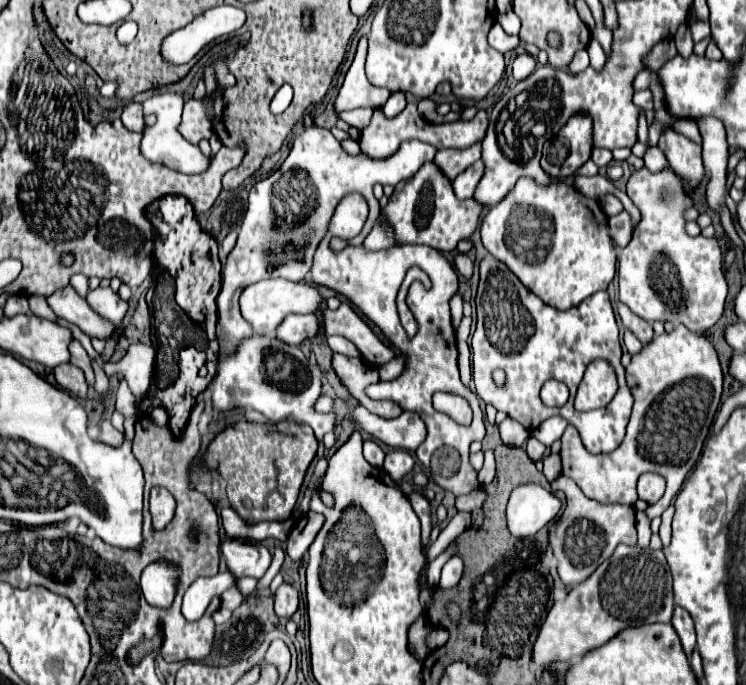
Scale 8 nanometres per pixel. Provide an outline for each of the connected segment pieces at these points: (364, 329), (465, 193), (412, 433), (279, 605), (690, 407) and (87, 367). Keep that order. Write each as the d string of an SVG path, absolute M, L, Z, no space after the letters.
M344 299L340 309L336 311L322 309L322 327L326 335L342 335L350 339L358 347L360 355L374 367L388 363L396 355L394 349L388 343L384 343L354 311L348 299Z
M476 161L472 163L464 173L460 173L456 179L454 179L454 187L456 187L456 197L460 199L466 199L466 197L472 197L474 191L476 191L476 185L480 183L480 177L484 175L484 161Z
M358 405L352 417L357 424L362 425L362 429L374 435L375 439L388 443L390 447L416 451L418 445L426 439L426 425L414 411L404 411L396 419L380 419Z
M282 583L274 595L274 601L276 601L276 605L274 605L276 615L282 619L290 619L298 609L298 591L292 585Z
M676 325L672 333L654 337L648 347L632 355L626 367L634 409L626 437L612 453L592 455L584 449L576 427L568 425L562 435L562 475L574 479L586 497L600 503L636 503L636 481L640 473L654 471L666 477L666 493L660 499L660 515L678 495L686 475L696 465L720 407L724 373L716 347L704 333Z
M72 341L72 345L70 345L70 353L72 353L72 359L70 359L70 363L74 363L76 367L80 367L80 369L84 371L88 385L94 385L94 371L92 371L92 361L90 361L88 353L84 351L84 347L82 347L78 341Z

